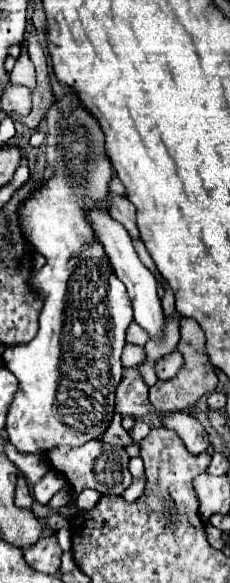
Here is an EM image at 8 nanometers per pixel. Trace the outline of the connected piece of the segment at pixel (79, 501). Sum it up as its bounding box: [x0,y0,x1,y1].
[76,489,100,511]

